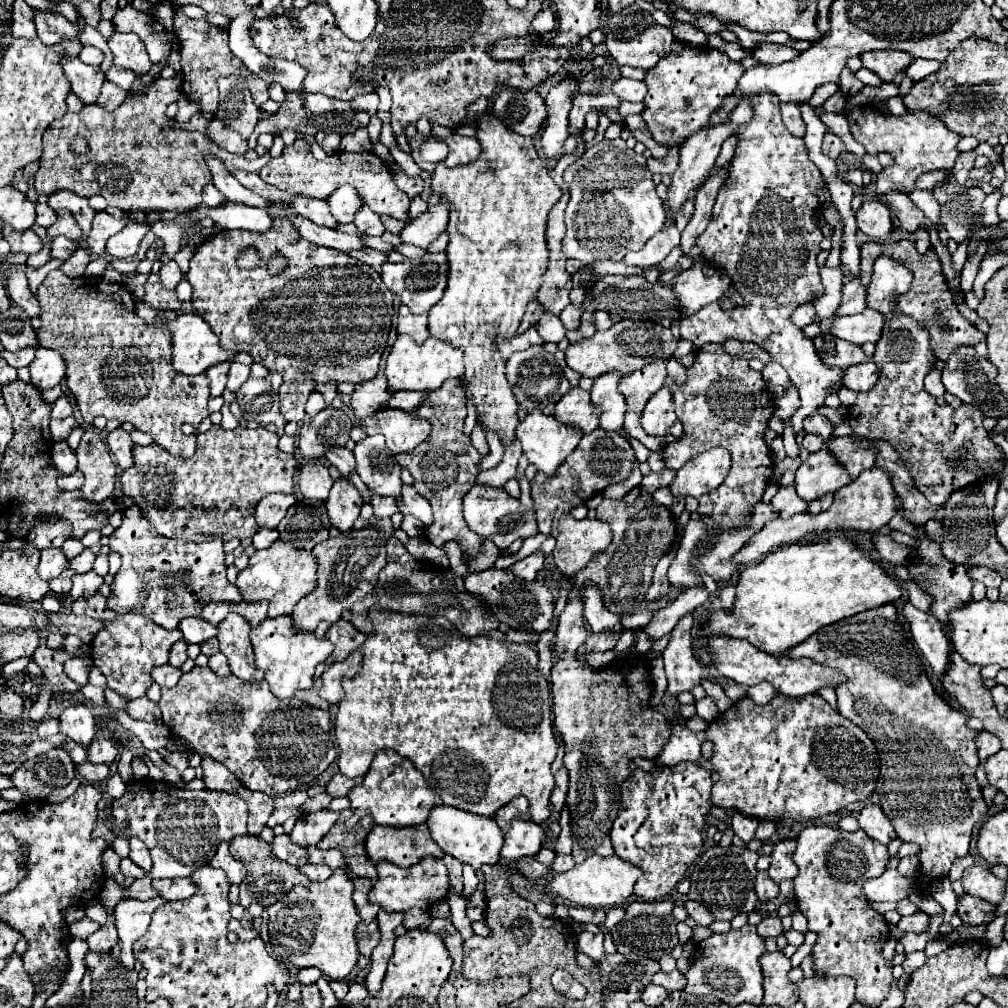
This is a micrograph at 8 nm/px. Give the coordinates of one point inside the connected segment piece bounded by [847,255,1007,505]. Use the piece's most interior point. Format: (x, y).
(946, 449)

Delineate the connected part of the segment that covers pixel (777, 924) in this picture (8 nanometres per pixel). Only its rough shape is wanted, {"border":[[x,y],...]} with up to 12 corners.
{"border":[[769,915],[757,925],[761,937],[779,937],[781,919]]}

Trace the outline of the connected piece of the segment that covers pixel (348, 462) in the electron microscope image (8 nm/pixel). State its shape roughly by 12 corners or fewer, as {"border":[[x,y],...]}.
{"border":[[345,447],[327,449],[325,459],[345,479],[355,471],[353,453]]}

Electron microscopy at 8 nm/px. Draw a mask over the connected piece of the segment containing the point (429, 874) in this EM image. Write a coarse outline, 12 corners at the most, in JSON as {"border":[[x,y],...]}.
{"border":[[439,859],[401,869],[377,863],[369,903],[385,911],[425,911],[447,899]]}

